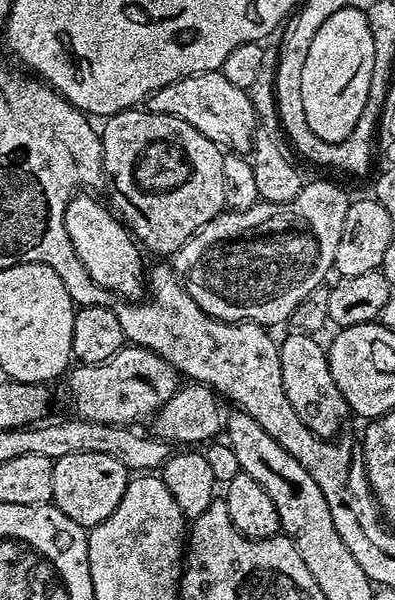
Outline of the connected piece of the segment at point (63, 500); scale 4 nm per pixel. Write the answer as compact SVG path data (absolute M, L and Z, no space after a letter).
M75 453L59 457L53 464L55 489L52 506L57 507L71 521L92 529L111 517L127 489L131 472L115 457L107 453Z

